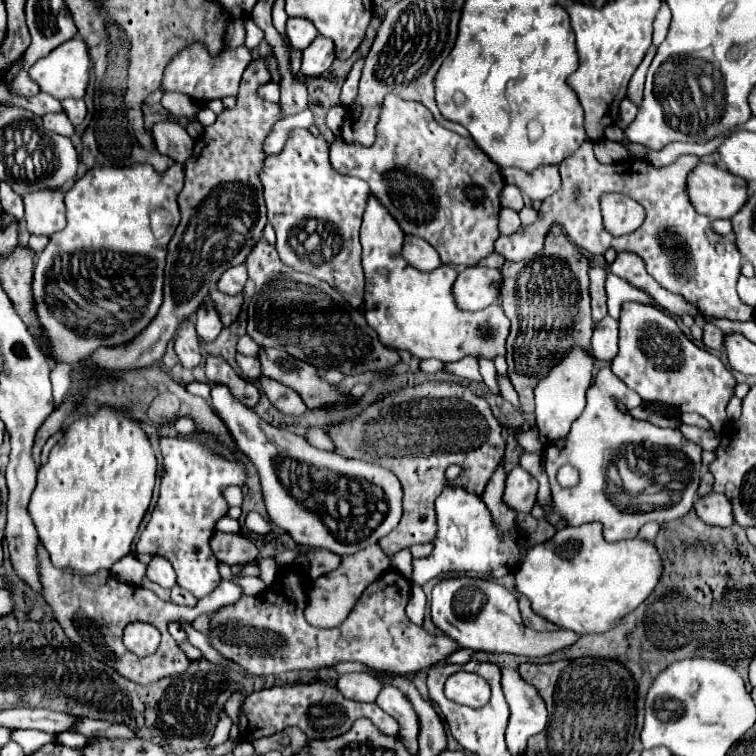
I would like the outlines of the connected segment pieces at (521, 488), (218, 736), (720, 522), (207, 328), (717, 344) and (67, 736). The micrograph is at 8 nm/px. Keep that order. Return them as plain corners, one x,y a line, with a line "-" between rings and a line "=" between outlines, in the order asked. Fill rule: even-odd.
515,466
509,472
505,484
507,506
517,512
531,512
531,508
535,506
535,496
537,496
537,480
521,466
=
221,710
221,712
219,712
219,722
217,722
217,726
215,726
215,734
213,734
213,738
211,738
211,744
209,744
209,746
223,744
223,742
229,738
229,730
231,730
231,726
233,726
231,718
227,716
227,712
225,712
225,710
=
711,492
707,496
699,496
695,502
695,512
697,516
705,522
705,524
713,524
713,526
731,526
733,524
733,516
731,516
731,502
717,492
=
207,302
207,304
203,304
203,306
199,308
199,312
197,312
197,322
195,322
195,324
197,324
197,334
199,334
199,338
201,338
203,342
213,342
213,340
217,340
221,328
223,328
223,324
221,324
217,312
213,310
213,304
211,304
211,302
=
705,322
703,326
703,344
711,350
723,350
723,332
713,322
=
63,732
57,736
59,744
65,744
69,748
83,748
87,744
87,738
81,734
73,734
73,732

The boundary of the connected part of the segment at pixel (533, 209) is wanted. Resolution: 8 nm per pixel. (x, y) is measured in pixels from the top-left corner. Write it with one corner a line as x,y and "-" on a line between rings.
534,201
531,207
523,207
519,212
522,225
530,225
537,220
541,203
540,201

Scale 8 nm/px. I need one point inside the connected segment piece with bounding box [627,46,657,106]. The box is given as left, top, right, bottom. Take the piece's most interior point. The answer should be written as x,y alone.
635,93

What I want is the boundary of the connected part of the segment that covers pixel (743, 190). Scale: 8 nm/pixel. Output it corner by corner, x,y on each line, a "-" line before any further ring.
699,162
687,176
687,196
699,214
731,218
747,200
747,182
721,166

